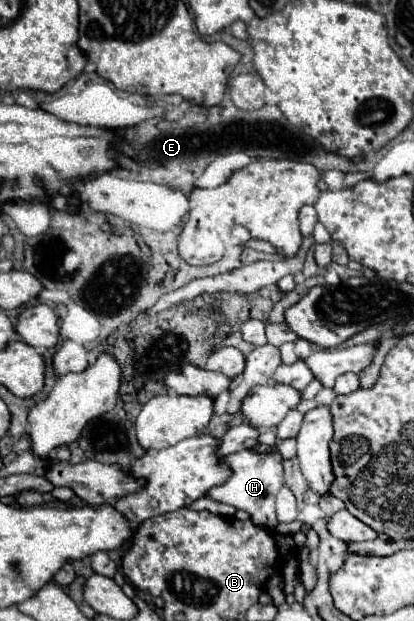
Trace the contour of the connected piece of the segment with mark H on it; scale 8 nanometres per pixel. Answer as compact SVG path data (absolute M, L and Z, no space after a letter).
M246 449L240 453L232 453L226 457L228 465L232 465L234 475L220 487L210 489L208 497L220 503L234 505L236 509L248 511L252 515L252 523L260 525L262 529L274 531L278 521L276 521L276 511L274 511L274 499L280 487L284 485L284 467L282 467L282 455L276 451L270 453L258 453L254 449Z

